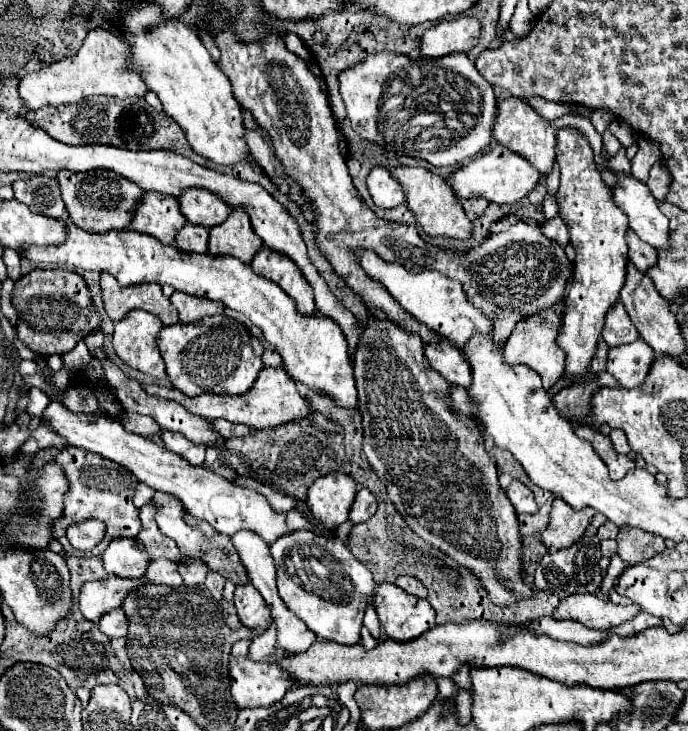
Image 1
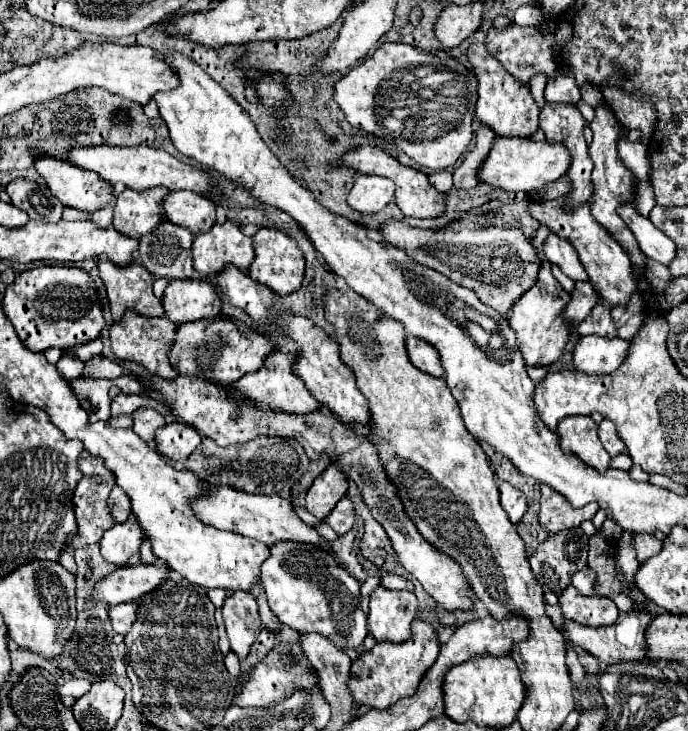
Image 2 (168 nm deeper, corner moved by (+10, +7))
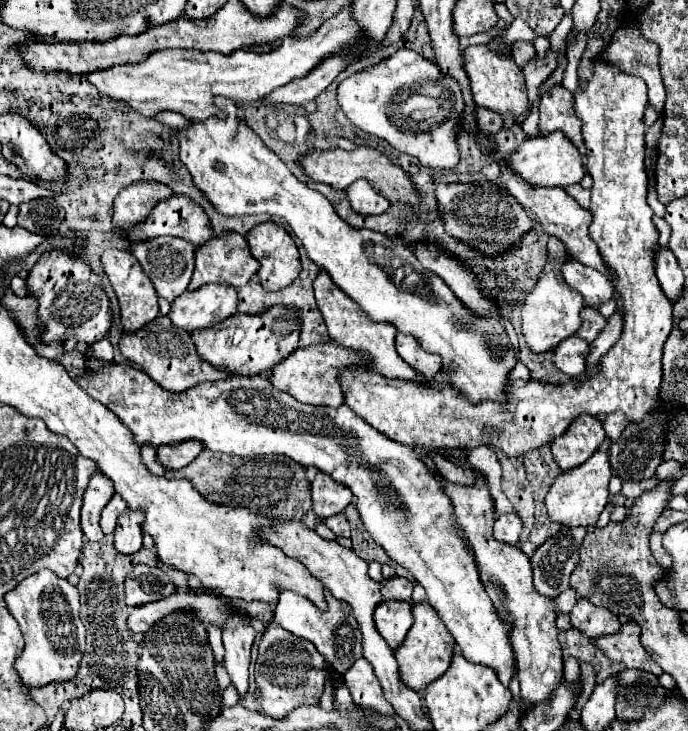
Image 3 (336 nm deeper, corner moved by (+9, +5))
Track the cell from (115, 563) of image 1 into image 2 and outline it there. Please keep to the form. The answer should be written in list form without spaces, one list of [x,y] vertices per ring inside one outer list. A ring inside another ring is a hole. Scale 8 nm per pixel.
[[[131,519],[107,529],[99,541],[103,559],[121,567],[129,563],[129,559],[139,551],[141,543],[143,543],[143,529],[139,527],[139,523]]]

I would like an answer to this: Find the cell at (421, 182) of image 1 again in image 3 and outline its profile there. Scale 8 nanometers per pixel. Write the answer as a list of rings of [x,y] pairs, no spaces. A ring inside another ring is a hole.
[[[354,147],[352,151],[344,149],[312,149],[302,159],[300,165],[304,167],[306,175],[318,183],[326,183],[334,189],[348,189],[350,183],[356,179],[366,179],[382,197],[390,203],[418,203],[418,191],[414,189],[408,173],[404,173],[398,165],[394,165],[386,155],[372,147]]]

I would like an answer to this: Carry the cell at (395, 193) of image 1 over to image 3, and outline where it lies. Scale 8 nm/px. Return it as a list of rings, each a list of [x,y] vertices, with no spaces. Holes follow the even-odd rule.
[[[364,179],[354,181],[348,189],[346,189],[348,201],[352,205],[352,209],[360,215],[380,215],[384,213],[390,203],[386,199],[382,199],[382,195],[378,195],[370,183],[366,183]]]

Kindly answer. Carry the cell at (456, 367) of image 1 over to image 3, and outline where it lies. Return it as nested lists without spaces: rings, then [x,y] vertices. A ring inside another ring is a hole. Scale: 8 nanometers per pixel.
[[[398,333],[396,335],[396,351],[424,379],[434,379],[442,369],[440,355],[424,351],[422,345],[412,335]]]

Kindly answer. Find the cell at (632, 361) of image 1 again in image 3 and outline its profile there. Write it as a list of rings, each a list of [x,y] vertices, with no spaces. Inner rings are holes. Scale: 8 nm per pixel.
[[[572,335],[562,343],[558,343],[558,347],[554,347],[552,363],[558,371],[566,373],[572,379],[578,379],[586,371],[588,351],[590,351],[590,345],[582,337]]]

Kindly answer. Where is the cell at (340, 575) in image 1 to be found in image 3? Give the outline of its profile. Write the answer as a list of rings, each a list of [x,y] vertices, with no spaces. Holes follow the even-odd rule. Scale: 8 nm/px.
[[[280,591],[280,599],[274,609],[274,621],[286,631],[314,643],[314,647],[330,663],[330,667],[336,673],[344,675],[352,667],[352,663],[362,657],[362,635],[358,635],[358,623],[354,623],[350,607],[346,607],[346,603],[338,603],[338,599],[330,595],[330,591],[326,591],[326,599],[330,599],[330,609],[322,613],[308,599],[302,599],[302,595]]]

